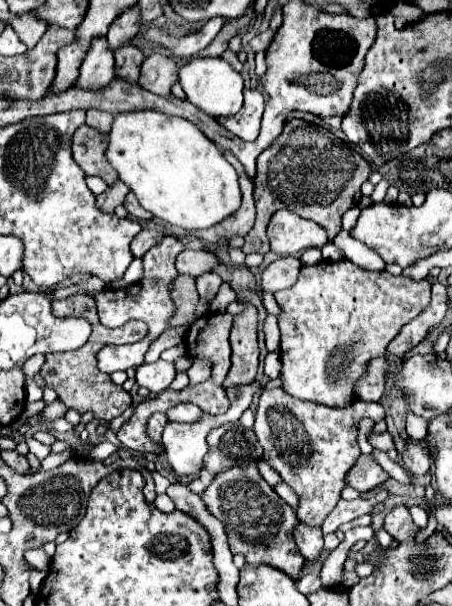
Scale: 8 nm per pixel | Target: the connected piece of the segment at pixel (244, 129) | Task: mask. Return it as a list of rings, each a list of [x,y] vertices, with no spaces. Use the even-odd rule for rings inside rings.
[[[245,89],[245,103],[241,111],[229,119],[217,119],[217,123],[221,123],[227,131],[235,133],[243,141],[254,141],[259,135],[263,107],[263,95],[257,89]]]

